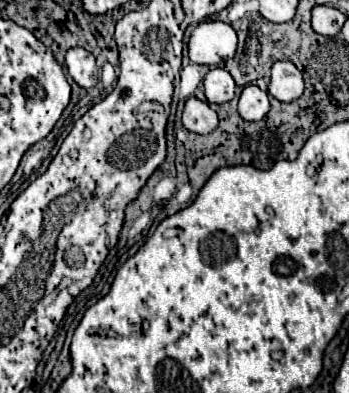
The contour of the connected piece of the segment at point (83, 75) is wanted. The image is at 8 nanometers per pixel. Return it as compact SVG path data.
M81 47L69 49L69 51L67 51L67 57L65 57L65 63L67 63L69 75L75 79L77 85L81 85L81 87L85 87L85 89L97 85L99 67L97 67L97 63L95 63L93 53L89 53L89 51L81 49Z

